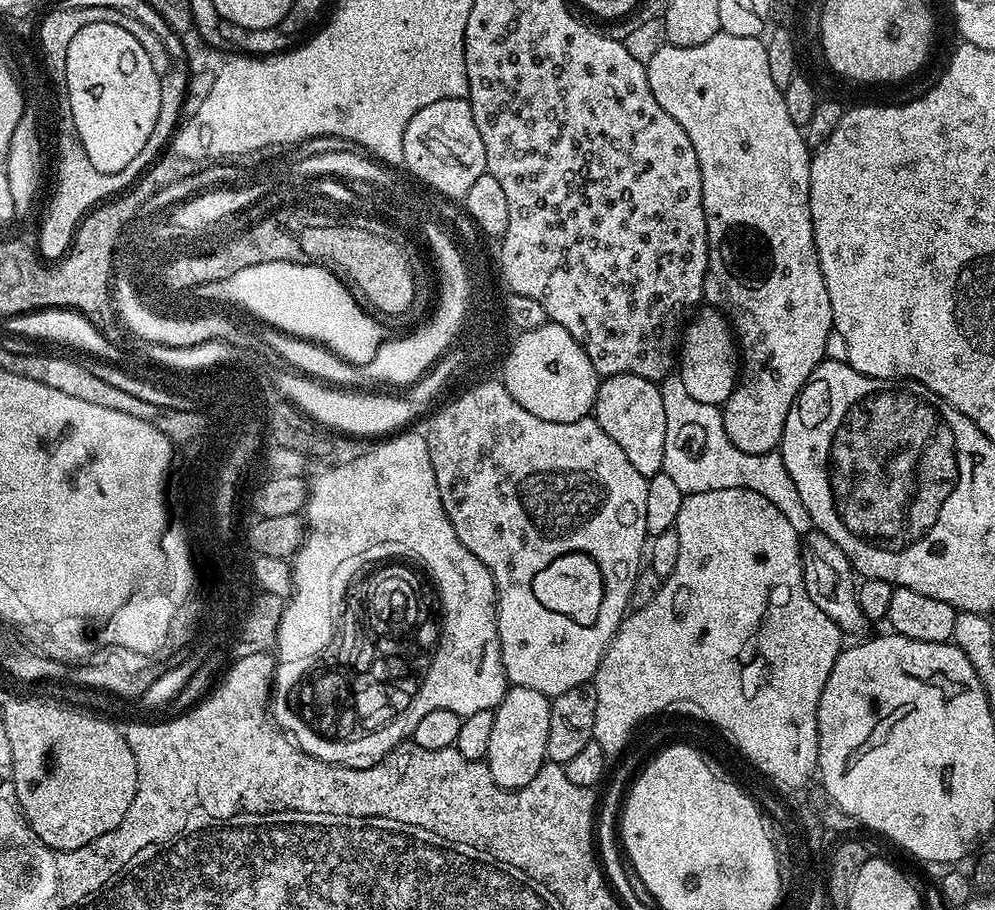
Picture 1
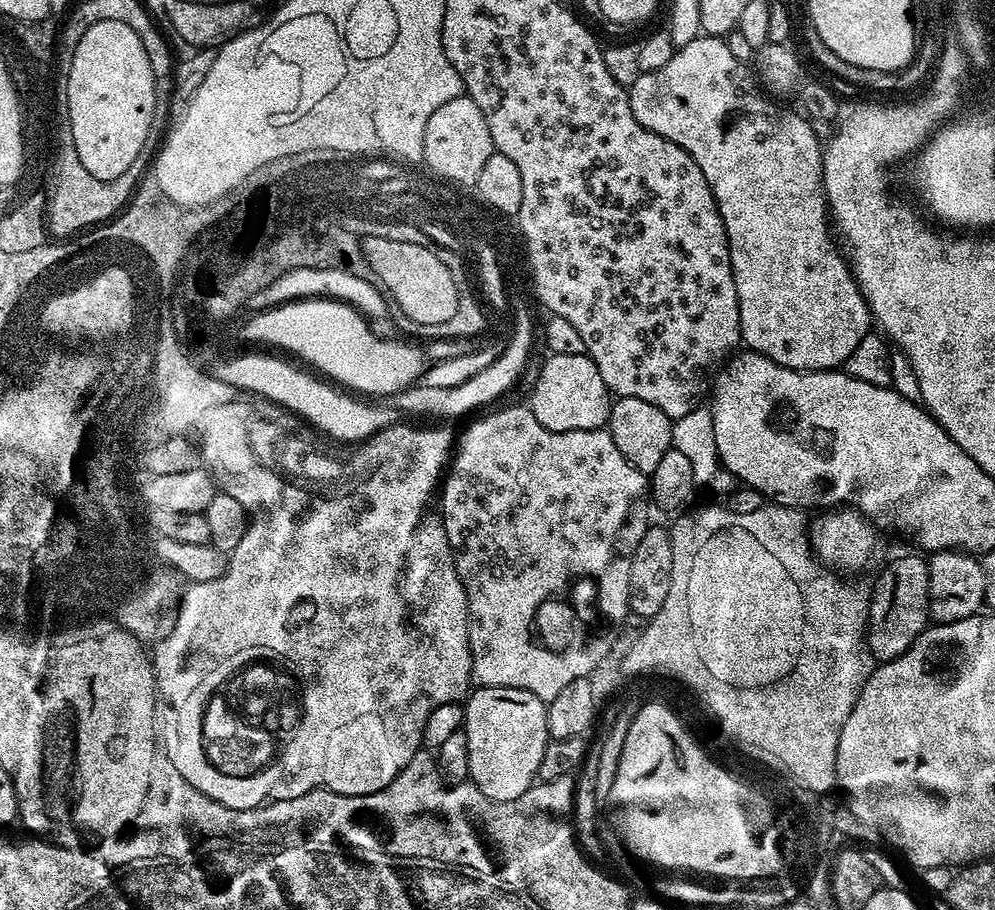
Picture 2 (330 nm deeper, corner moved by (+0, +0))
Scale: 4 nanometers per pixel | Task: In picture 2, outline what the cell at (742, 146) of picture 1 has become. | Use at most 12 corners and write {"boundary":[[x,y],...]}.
{"boundary":[[702,34],[628,88],[698,162],[751,351],[836,370],[874,324],[822,140]]}

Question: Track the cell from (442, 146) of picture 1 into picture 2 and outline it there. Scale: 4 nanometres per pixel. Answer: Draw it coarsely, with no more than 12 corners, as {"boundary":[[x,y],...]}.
{"boundary":[[466,94],[426,122],[430,167],[470,180],[494,151]]}

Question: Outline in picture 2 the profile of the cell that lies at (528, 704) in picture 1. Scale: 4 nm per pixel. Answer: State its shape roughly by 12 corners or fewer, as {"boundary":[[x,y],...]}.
{"boundary":[[477,687],[464,709],[471,783],[522,798],[548,745],[530,690]]}

